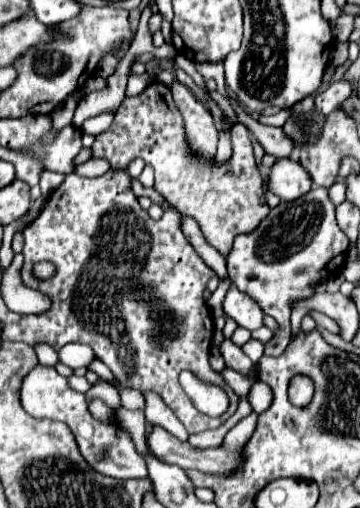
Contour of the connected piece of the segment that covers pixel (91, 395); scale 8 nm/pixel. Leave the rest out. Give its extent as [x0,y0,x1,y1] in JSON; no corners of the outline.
[86,381,122,413]

